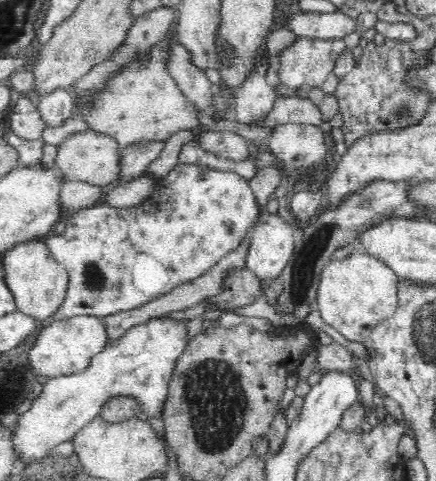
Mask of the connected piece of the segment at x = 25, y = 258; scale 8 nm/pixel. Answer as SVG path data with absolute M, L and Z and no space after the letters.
M43 240L17 244L3 254L4 281L10 287L17 310L35 321L49 322L56 316L67 296L69 274L47 250Z

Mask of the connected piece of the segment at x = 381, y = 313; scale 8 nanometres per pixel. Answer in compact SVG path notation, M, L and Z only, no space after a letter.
M352 252L342 260L332 259L323 265L317 287L316 300L320 314L326 324L336 328L348 340L362 342L378 323L389 319L394 314L399 303L398 286L402 281L402 278L393 268L390 268L389 264L386 264L386 261L370 253Z

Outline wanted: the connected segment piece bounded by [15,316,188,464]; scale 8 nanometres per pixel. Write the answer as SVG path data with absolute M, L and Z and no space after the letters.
M154 317L110 339L106 348L93 356L82 372L48 377L41 393L16 424L18 449L25 455L23 464L54 453L57 445L72 440L86 422L98 416L101 406L111 397L138 399L144 412L158 417L171 372L187 342L188 320Z

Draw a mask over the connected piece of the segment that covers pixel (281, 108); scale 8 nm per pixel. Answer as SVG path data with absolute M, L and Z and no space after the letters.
M278 95L274 108L263 120L263 124L275 127L279 124L304 123L319 125L324 122L320 106L313 100L299 96Z

